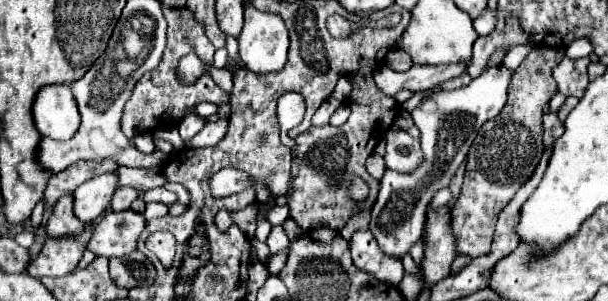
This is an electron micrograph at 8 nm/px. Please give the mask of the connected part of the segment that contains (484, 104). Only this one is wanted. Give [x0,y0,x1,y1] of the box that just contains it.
[369,67,511,257]

